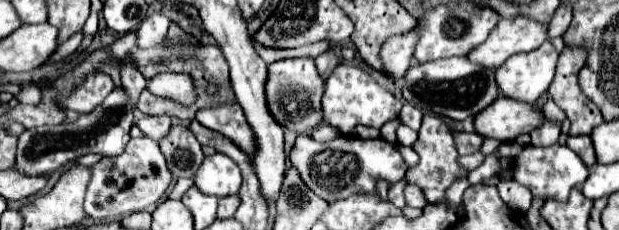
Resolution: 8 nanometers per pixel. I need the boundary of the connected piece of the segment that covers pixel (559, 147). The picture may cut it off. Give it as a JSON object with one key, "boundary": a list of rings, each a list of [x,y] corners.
{"boundary":[[[555,142],[551,146],[533,146],[527,144],[515,158],[513,158],[513,180],[523,184],[525,188],[531,190],[533,196],[541,196],[545,200],[557,200],[557,202],[567,202],[571,188],[581,186],[587,176],[589,168],[583,164],[583,160],[567,146]]]}

